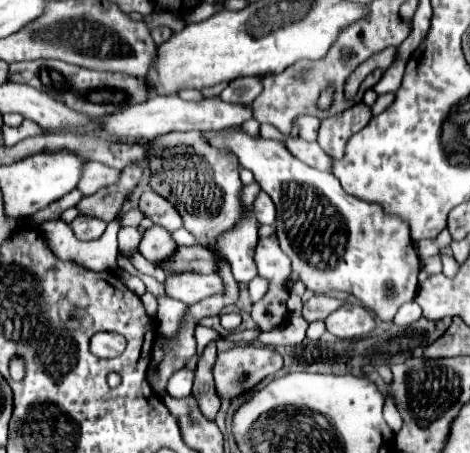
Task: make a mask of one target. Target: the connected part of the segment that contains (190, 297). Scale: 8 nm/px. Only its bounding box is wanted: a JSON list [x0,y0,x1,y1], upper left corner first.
[165,273,225,305]

